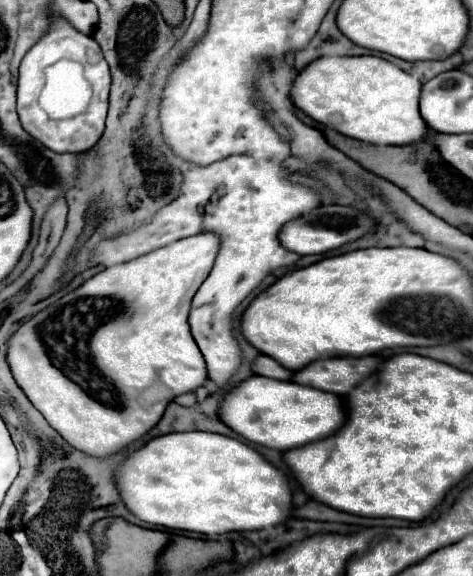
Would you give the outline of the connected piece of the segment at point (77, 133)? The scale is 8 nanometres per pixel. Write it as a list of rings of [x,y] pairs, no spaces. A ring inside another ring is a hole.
[[[53,16],[51,24],[49,24],[49,30],[37,40],[37,44],[21,60],[19,88],[17,88],[17,114],[21,118],[21,124],[23,124],[25,132],[29,132],[45,148],[49,148],[53,152],[81,154],[81,152],[91,150],[99,142],[99,138],[105,130],[105,116],[107,116],[107,108],[109,108],[109,86],[111,86],[111,74],[109,74],[109,66],[107,66],[107,62],[105,62],[105,58],[99,50],[99,44],[91,36],[85,36],[83,32],[75,30],[65,18]],[[61,58],[81,62],[83,66],[93,64],[93,68],[99,68],[99,74],[93,76],[93,80],[89,80],[91,88],[93,88],[93,96],[91,96],[91,102],[89,102],[87,110],[83,114],[73,116],[73,118],[55,122],[45,114],[45,110],[41,110],[37,100],[39,100],[41,88],[45,88],[45,68],[49,64],[59,62]]]

